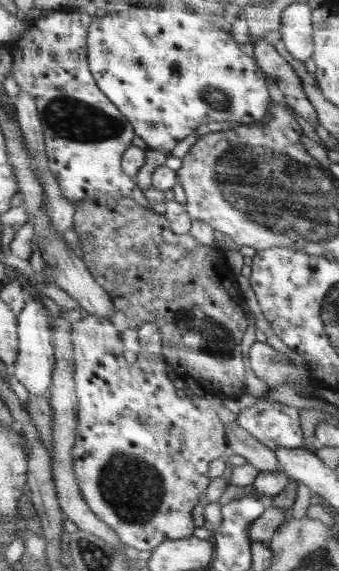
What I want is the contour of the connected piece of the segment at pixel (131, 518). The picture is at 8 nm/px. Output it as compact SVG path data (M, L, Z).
M88 314L88 317L71 324L71 342L74 350L74 383L75 394L78 398L77 424L75 429L74 447L72 448L73 471L75 472L78 484L80 484L81 495L89 504L93 513L102 522L109 524L118 534L120 542L125 543L135 553L137 551L150 551L158 547L163 541L182 539L192 536L194 524L192 523L192 510L198 504L198 497L203 493L210 483L209 463L223 455L227 449L225 429L216 413L216 402L205 396L197 396L190 393L186 397L178 397L176 389L179 383L171 374L169 366L165 363L162 354L137 354L136 363L130 364L124 359L122 352L124 346L120 332L113 326L113 323L106 318Z

